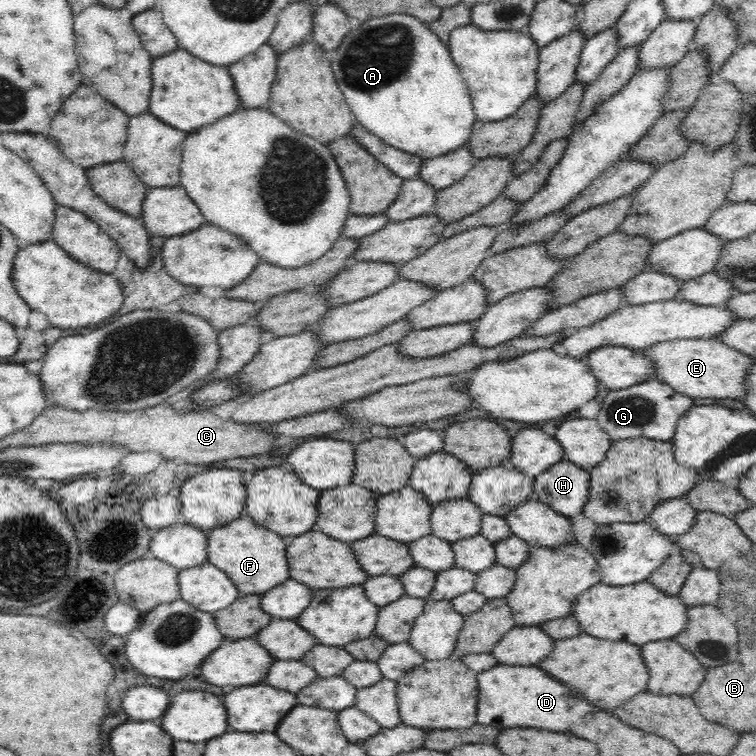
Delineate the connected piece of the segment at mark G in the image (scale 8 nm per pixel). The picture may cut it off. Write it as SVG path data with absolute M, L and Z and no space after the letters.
M654 378L640 385L610 390L603 398L597 421L600 428L603 428L613 441L634 437L671 441L678 419L682 418L692 406L694 406L692 397L680 394L668 384Z

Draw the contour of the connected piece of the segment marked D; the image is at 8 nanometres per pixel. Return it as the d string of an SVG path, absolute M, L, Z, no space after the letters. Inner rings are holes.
M496 665L477 673L478 718L476 722L492 728L514 728L514 726L532 726L546 728L556 732L566 732L568 726L580 722L584 714L594 708L582 700L582 696L574 696L564 684L558 684L550 676L546 676L538 666Z

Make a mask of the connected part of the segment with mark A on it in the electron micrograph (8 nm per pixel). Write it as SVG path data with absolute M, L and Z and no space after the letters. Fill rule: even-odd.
M390 14L382 17L372 17L366 19L359 27L352 30L344 37L344 40L339 44L339 47L332 53L336 54L336 58L332 58L332 70L336 74L338 86L346 96L346 102L350 106L350 110L354 112L355 120L368 132L375 134L381 138L385 144L398 148L404 152L414 154L421 159L432 159L437 156L445 155L467 145L471 138L472 128L477 121L474 109L472 108L472 97L469 93L468 85L462 78L458 65L452 58L450 49L447 43L442 42L439 36L434 34L432 29L426 28L428 24L420 19L406 14Z

